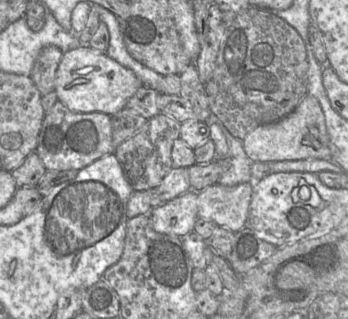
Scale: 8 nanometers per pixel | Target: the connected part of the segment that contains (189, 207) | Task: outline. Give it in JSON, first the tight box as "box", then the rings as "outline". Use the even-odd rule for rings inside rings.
{"box":[149,190,198,237],"outline":[[[190,190],[152,208],[149,218],[154,231],[178,237],[192,232],[198,218],[197,194]]]}

